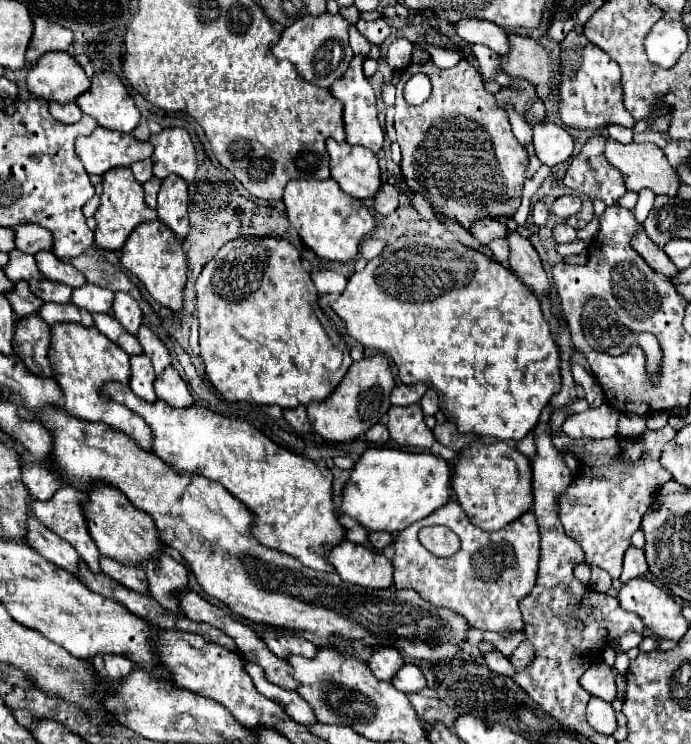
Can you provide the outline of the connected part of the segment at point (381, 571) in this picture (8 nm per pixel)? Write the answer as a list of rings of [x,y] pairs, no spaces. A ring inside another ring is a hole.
[[[349,541],[335,545],[329,553],[329,563],[347,583],[367,589],[387,589],[393,585],[391,561],[383,553],[367,549],[363,545]]]

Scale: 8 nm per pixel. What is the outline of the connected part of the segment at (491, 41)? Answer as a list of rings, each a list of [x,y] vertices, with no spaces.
[[[483,19],[461,21],[455,25],[455,31],[457,31],[459,39],[463,39],[467,43],[487,45],[491,51],[495,51],[499,55],[509,51],[509,33],[491,21],[483,21]]]

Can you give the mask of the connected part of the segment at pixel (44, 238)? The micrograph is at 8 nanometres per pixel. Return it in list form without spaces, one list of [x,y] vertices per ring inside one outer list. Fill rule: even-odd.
[[[17,225],[13,227],[15,231],[15,247],[21,249],[23,253],[37,253],[43,249],[51,249],[53,247],[53,237],[49,233],[49,229],[39,227],[39,225]]]

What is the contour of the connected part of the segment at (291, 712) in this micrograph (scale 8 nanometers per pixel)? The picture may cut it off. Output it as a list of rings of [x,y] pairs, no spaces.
[[[245,663],[245,671],[249,673],[249,677],[253,679],[253,685],[257,687],[257,691],[261,695],[265,695],[267,699],[279,703],[283,707],[283,711],[297,723],[301,725],[313,725],[317,723],[317,719],[313,717],[313,711],[309,709],[309,705],[295,693],[295,691],[289,691],[289,689],[281,689],[273,683],[267,681],[263,669],[259,665],[253,665],[253,663]]]

